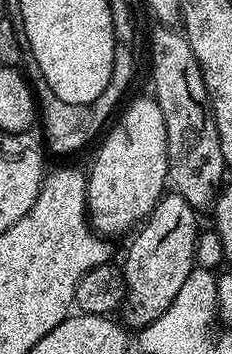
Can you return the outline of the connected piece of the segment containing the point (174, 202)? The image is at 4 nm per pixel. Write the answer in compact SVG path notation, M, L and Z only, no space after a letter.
M168 192L156 203L152 213L139 227L136 239L128 246L128 255L122 261L126 293L122 307L122 322L125 327L143 328L154 324L174 304L174 296L182 289L186 276L197 265L196 228L197 211L184 197Z

